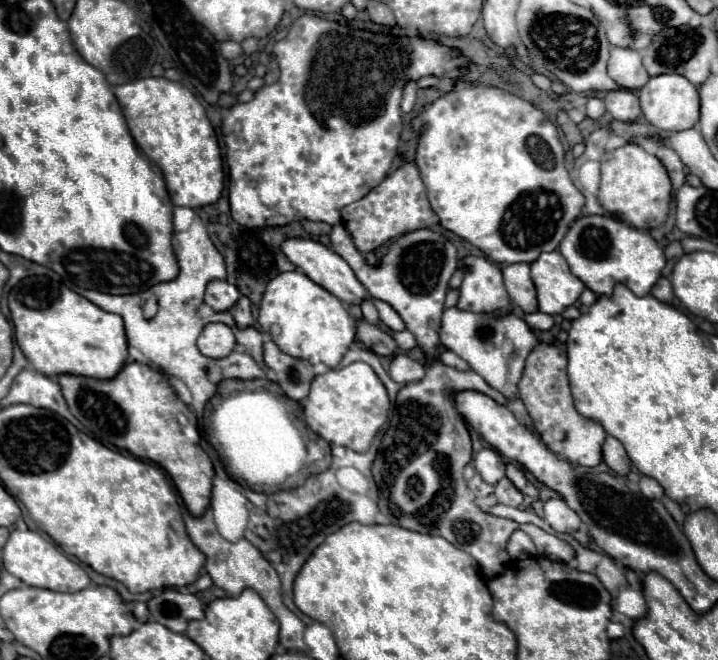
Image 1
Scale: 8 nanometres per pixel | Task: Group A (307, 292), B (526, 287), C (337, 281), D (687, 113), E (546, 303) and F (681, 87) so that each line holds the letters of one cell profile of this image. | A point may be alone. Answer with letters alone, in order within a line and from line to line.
A
B
C
D F
E

